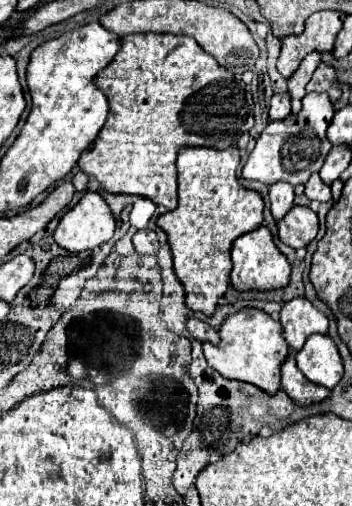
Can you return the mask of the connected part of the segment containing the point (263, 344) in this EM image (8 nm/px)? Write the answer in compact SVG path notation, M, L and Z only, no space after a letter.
M244 309L240 313L230 315L220 327L220 343L218 345L204 343L202 347L208 365L214 367L222 377L252 383L266 391L268 395L274 395L282 389L280 367L290 353L290 345L282 337L282 325L264 311Z

